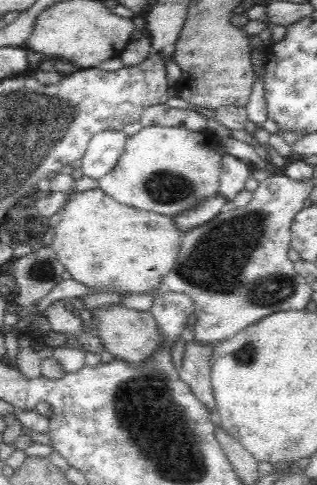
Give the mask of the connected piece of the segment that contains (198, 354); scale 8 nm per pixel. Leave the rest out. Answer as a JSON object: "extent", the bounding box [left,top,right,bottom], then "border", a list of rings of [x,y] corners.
{"extent":[178,339,215,409],"border":[[[195,339],[186,341],[183,366],[178,371],[181,380],[193,389],[192,392],[207,409],[213,409],[215,405],[210,381],[213,351],[213,344],[203,344]]]}

